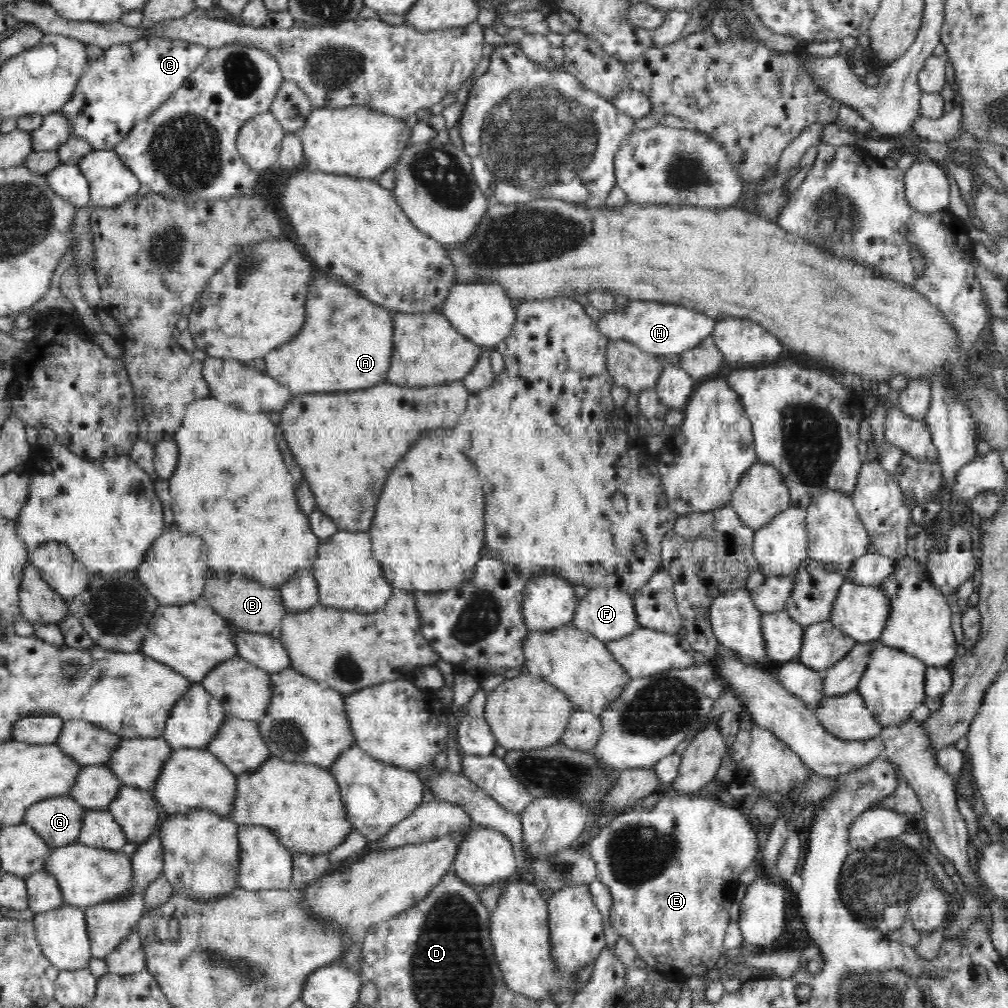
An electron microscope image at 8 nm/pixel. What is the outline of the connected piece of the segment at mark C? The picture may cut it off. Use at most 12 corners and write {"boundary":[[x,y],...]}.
{"boundary":[[144,38],[90,60],[59,110],[113,150],[209,48]]}

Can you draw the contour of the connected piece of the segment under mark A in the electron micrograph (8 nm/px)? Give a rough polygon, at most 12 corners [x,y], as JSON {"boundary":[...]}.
{"boundary":[[310,283],[302,334],[264,357],[292,394],[386,380],[388,309]]}

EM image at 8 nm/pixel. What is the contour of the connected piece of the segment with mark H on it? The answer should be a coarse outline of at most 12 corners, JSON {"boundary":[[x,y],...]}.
{"boundary":[[632,298],[604,314],[602,336],[662,358],[711,336],[717,319]]}

